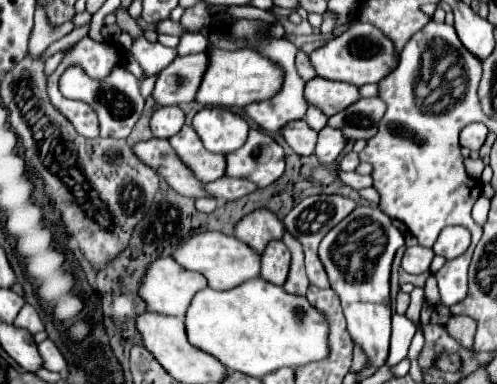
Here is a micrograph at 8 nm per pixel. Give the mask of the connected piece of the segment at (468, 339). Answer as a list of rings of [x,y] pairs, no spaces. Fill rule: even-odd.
[[[452,316],[444,328],[448,330],[448,334],[466,350],[474,350],[472,342],[474,342],[474,334],[476,334],[476,322],[468,316]]]

